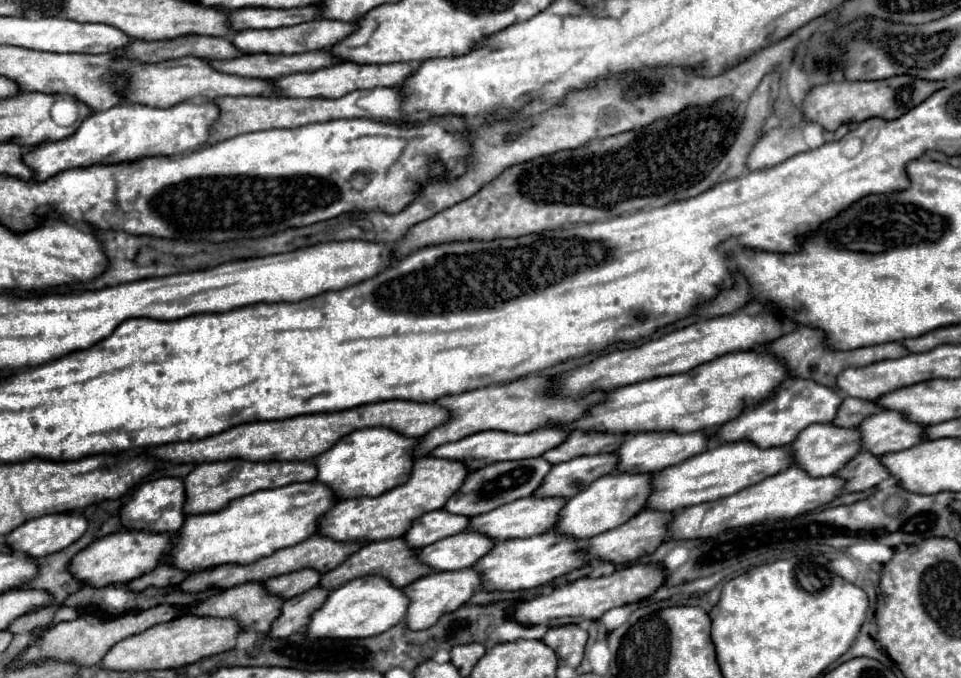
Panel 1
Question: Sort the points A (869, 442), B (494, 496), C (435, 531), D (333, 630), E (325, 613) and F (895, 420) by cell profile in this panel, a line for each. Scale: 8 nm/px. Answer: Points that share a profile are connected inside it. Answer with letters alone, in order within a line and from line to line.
A F
B
C
D E

